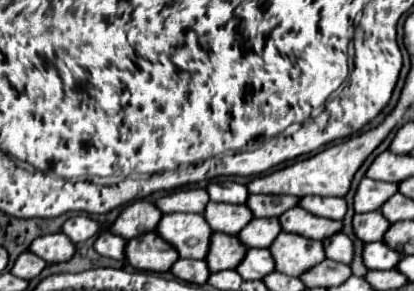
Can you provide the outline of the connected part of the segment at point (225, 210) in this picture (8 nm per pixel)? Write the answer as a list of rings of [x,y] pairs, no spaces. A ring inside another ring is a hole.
[[[208,202],[206,210],[204,210],[204,218],[212,230],[214,228],[226,228],[226,230],[214,230],[214,232],[236,234],[252,220],[252,212],[248,210],[248,206]],[[232,230],[236,230],[236,232],[232,232]]]

